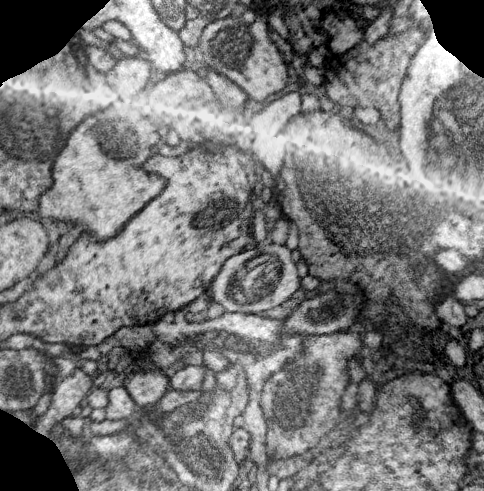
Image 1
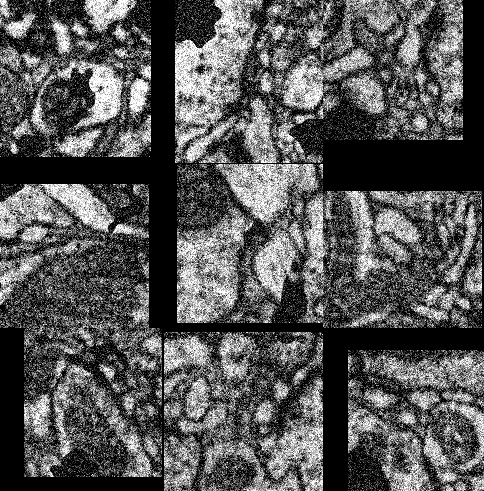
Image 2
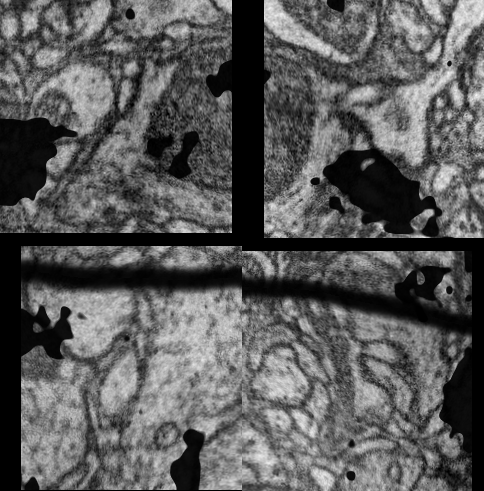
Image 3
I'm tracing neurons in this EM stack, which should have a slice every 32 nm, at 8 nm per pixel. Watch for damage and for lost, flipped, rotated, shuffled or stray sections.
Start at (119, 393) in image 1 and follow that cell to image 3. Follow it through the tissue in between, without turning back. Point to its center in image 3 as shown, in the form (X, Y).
(306, 424)

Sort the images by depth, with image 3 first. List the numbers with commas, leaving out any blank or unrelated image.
3, 2, 1

